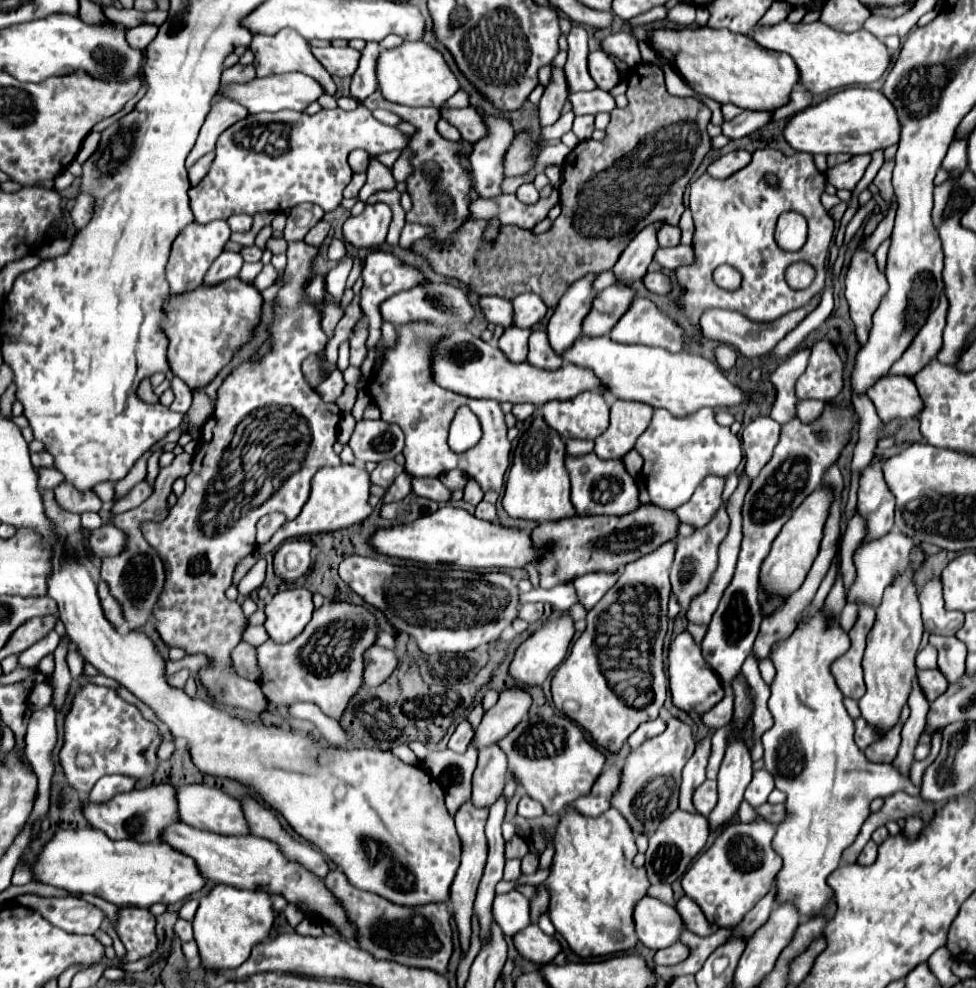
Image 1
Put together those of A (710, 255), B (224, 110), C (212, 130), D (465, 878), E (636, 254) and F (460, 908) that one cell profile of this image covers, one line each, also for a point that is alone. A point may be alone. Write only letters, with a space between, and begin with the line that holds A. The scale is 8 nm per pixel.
A
B C
D F
E

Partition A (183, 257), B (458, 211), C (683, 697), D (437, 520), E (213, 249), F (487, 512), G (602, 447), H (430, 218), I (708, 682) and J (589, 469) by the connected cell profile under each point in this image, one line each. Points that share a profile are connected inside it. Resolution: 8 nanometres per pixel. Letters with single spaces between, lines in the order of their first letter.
A E
B H
C I
D
F
G
J

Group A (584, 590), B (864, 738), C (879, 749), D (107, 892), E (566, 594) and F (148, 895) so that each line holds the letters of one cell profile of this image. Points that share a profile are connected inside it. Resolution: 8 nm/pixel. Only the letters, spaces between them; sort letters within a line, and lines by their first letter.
A
B
C
D F
E

